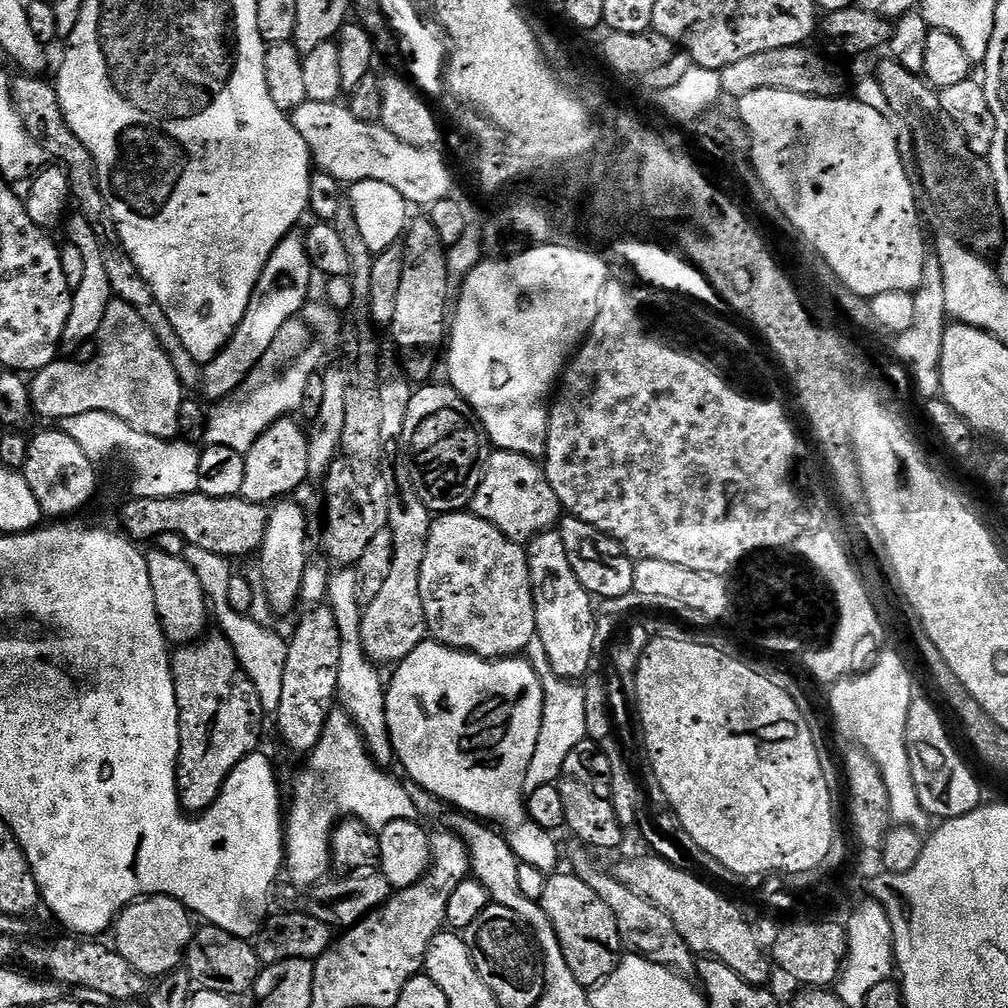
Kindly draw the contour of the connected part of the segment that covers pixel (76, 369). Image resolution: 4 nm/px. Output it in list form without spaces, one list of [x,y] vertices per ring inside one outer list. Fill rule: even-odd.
[[[112,299],[106,306],[106,318],[102,318],[102,326],[98,337],[100,349],[89,364],[75,364],[72,358],[57,358],[43,370],[31,377],[32,406],[37,417],[44,420],[63,422],[66,418],[81,416],[87,412],[113,412],[122,422],[126,422],[134,430],[142,434],[150,434],[159,440],[177,439],[178,410],[186,399],[186,391],[174,372],[170,358],[159,345],[158,339],[150,327],[143,322],[141,315],[134,308],[119,299]]]

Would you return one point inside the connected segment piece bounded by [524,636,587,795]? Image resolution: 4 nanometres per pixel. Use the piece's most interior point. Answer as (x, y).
(564, 714)

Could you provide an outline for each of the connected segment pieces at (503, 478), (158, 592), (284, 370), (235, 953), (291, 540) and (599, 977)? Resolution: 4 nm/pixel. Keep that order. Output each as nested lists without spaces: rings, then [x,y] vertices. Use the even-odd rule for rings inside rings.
[[[503,450],[493,451],[487,457],[484,477],[470,510],[517,542],[533,540],[538,534],[555,529],[562,519],[560,499],[554,494],[543,467],[533,457]]]
[[[152,550],[147,553],[146,559],[150,586],[154,590],[154,606],[158,610],[164,639],[172,646],[183,646],[201,639],[209,631],[210,603],[204,595],[198,575],[183,556],[170,557],[165,552]]]
[[[293,318],[278,330],[278,338],[266,350],[263,360],[259,360],[251,374],[225,400],[208,412],[208,429],[205,441],[211,446],[230,446],[230,450],[246,453],[254,442],[276,420],[296,414],[305,398],[312,372],[308,369],[307,356],[312,352],[314,333],[303,319]]]
[[[210,922],[200,927],[193,931],[186,953],[186,969],[192,976],[193,985],[233,998],[239,998],[243,992],[251,993],[262,967],[255,947],[245,937],[230,934],[227,928],[215,928]]]
[[[280,502],[271,509],[268,517],[268,529],[264,535],[264,544],[258,553],[258,567],[266,590],[268,604],[273,615],[290,613],[294,606],[300,604],[302,578],[306,566],[310,563],[308,556],[308,520],[304,512],[292,502]]]
[[[568,870],[561,876],[548,876],[546,894],[542,894],[539,901],[550,922],[554,922],[554,934],[558,934],[562,954],[566,954],[570,970],[574,970],[574,978],[578,978],[583,988],[589,990],[604,983],[622,959],[618,922],[614,922],[610,906],[606,906],[606,902],[602,902],[602,898],[598,898],[586,882],[582,882],[582,878]]]

